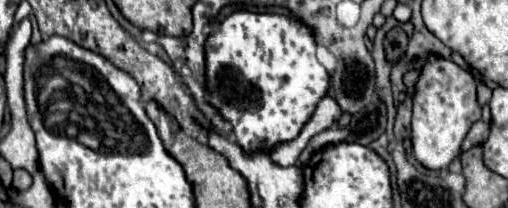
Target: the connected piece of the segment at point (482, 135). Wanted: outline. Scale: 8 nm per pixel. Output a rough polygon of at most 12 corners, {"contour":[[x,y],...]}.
{"contour":[[483,120],[471,126],[463,148],[473,148],[489,136],[489,124]]}

